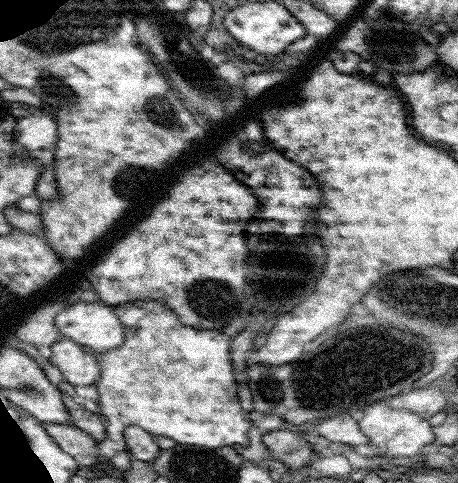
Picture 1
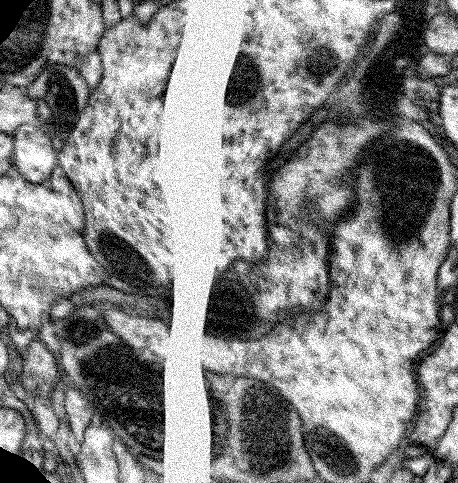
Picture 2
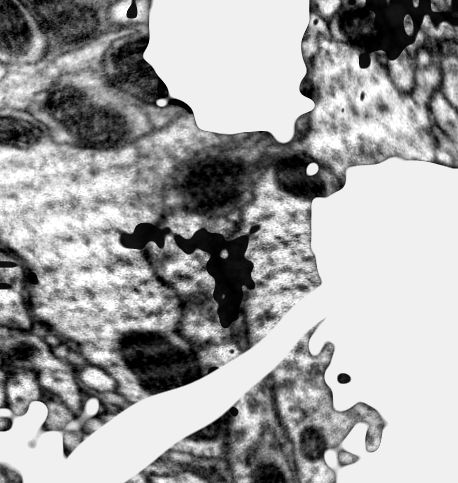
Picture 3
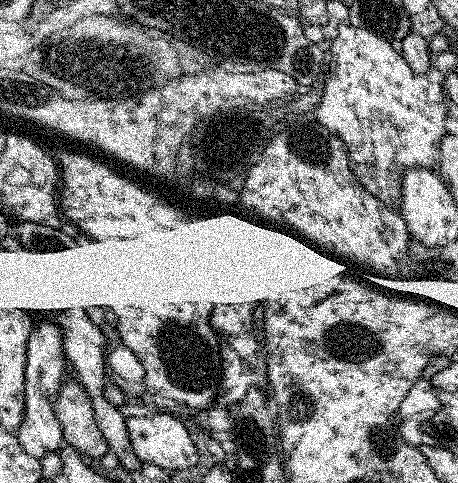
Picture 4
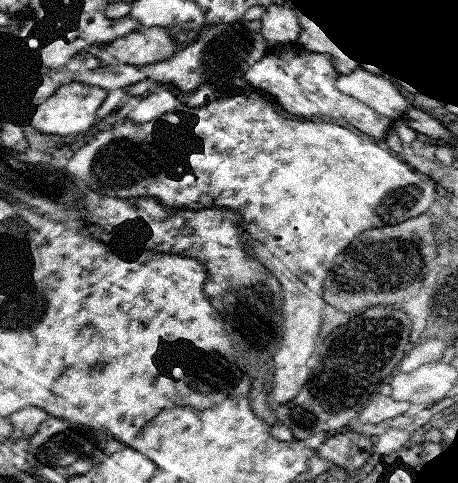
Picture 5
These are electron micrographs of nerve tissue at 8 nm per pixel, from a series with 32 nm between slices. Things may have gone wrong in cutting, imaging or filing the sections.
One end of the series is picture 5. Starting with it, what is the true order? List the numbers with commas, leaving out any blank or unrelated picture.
5, 2, 1, 4, 3

